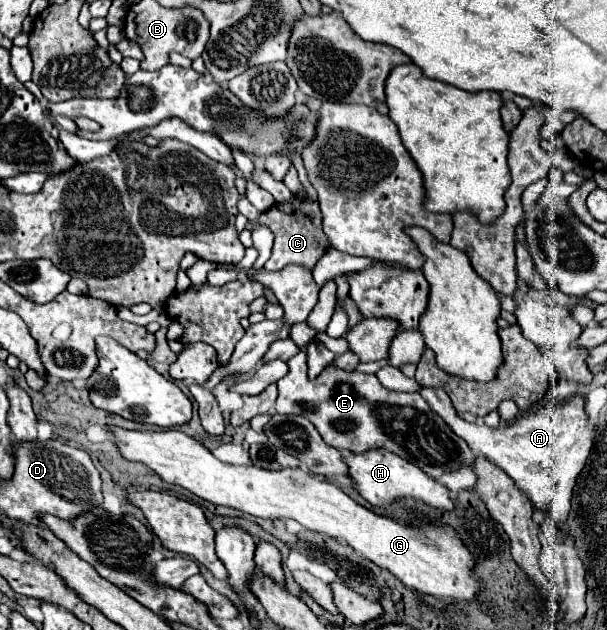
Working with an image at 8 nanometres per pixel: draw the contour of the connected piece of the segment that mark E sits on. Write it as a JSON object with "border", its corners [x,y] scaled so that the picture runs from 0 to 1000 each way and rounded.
{"border":[[[498,556],[474,571],[478,590],[458,603],[458,635],[451,654],[494,657],[507,663],[537,705],[557,714],[636,711],[695,743],[705,756],[725,759],[731,749],[778,740],[781,721],[741,676],[702,641],[689,622],[649,622],[633,616],[619,597],[570,590],[544,575],[517,603],[507,600],[507,562]]]}

